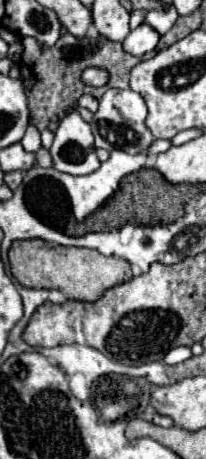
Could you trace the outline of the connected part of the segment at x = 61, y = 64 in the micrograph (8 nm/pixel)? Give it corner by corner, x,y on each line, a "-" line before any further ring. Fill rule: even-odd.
63,33
59,37
59,41
55,43
55,47
51,47
51,49
41,49
33,37
23,37
21,43
23,43
23,53
17,61
17,67
19,67
19,79
23,83
23,89
25,89
25,95
29,101
31,125
35,125
39,131
49,129
53,133
59,127
59,123
63,121
63,117
67,117
73,109
77,109
77,101
81,95
91,93
95,99
101,99
103,93
109,89
109,87
93,89
93,87
83,85
81,71
87,65
97,65
97,67
109,69
111,87
127,89
131,69
151,57
151,55
133,57
123,51
121,43
111,43
109,39
103,39
103,35
93,35
93,37
85,35
83,39
79,39
71,33

